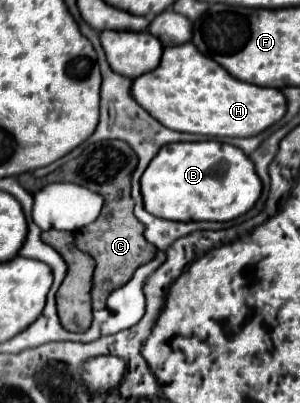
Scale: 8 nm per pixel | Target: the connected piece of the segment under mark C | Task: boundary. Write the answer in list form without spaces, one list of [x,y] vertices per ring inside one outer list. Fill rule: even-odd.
[[[101,141],[89,145],[77,159],[65,163],[51,175],[47,175],[39,183],[51,183],[51,181],[69,181],[77,183],[81,187],[87,187],[99,195],[103,195],[103,211],[95,223],[91,223],[85,229],[77,229],[75,235],[75,245],[77,249],[89,253],[95,259],[95,275],[93,275],[93,309],[103,309],[107,297],[111,291],[119,289],[125,281],[131,279],[133,271],[147,261],[153,259],[155,247],[143,237],[143,225],[137,221],[133,215],[133,199],[129,195],[129,185],[131,185],[131,169],[137,165],[137,155],[125,141]]]

